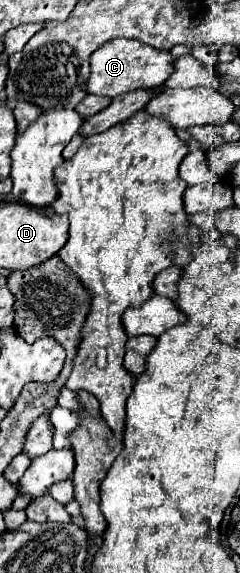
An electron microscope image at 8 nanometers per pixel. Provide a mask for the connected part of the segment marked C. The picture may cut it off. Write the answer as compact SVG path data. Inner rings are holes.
M133 39L107 41L105 47L99 47L91 55L91 77L87 81L87 91L93 95L117 97L139 87L159 87L171 75L173 61L175 57L169 51L155 51L153 47L147 47L145 43Z

